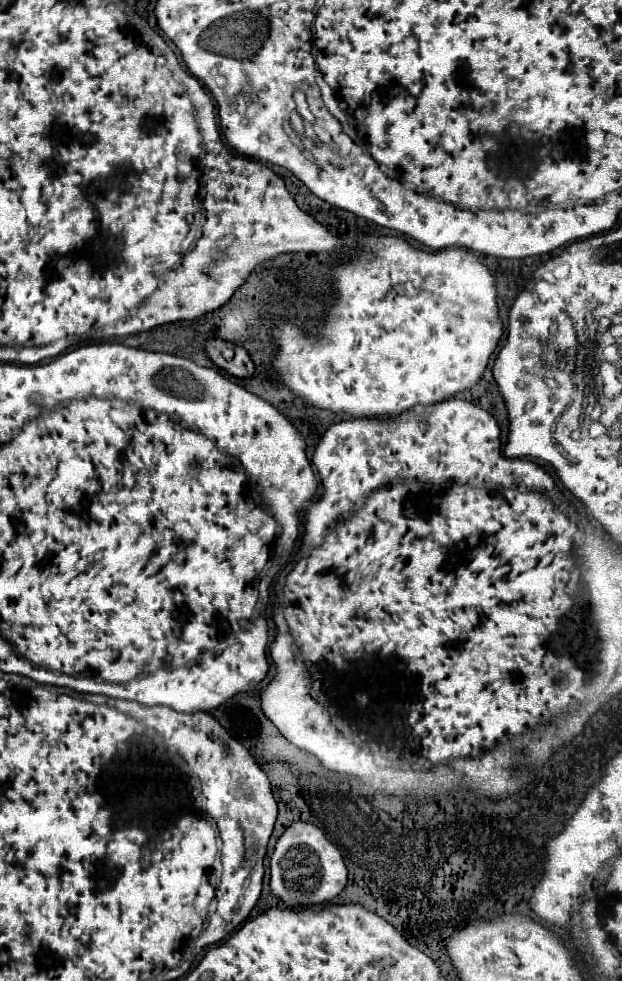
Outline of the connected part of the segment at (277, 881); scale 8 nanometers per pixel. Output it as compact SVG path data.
M293 822L277 840L271 856L271 892L283 902L297 906L323 904L333 900L347 884L347 868L341 852L331 844L325 832L311 822Z

